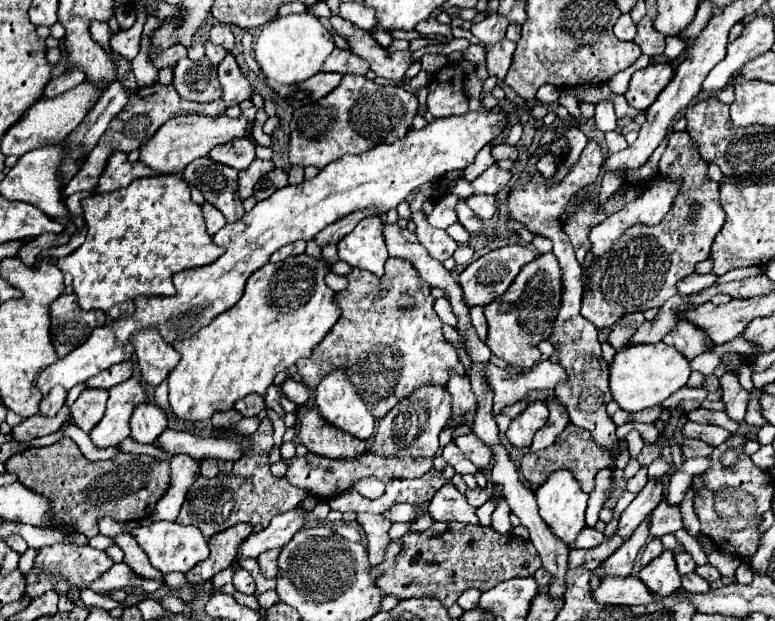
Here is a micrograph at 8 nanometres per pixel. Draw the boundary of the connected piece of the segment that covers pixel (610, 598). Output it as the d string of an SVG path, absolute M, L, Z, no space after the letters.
M608 577L602 579L600 587L592 595L602 605L648 605L650 601L660 601L656 593L650 593L638 577Z

